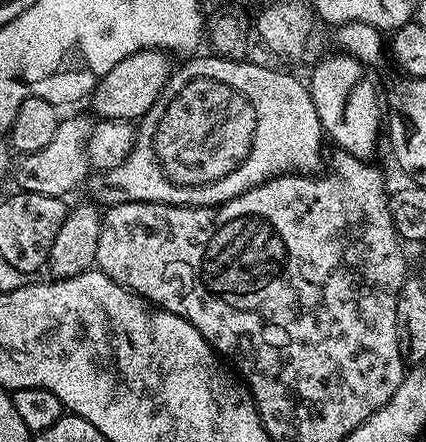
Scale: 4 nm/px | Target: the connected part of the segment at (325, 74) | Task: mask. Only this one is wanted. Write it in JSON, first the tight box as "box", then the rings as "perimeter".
{"box":[307,53,383,160],"perimeter":[[[336,53],[321,59],[313,67],[313,76],[307,79],[309,96],[319,113],[321,130],[326,136],[333,138],[334,148],[346,151],[356,159],[372,160],[377,151],[377,138],[383,135],[383,103],[377,100],[377,91],[369,80],[366,64],[348,53]]]}

